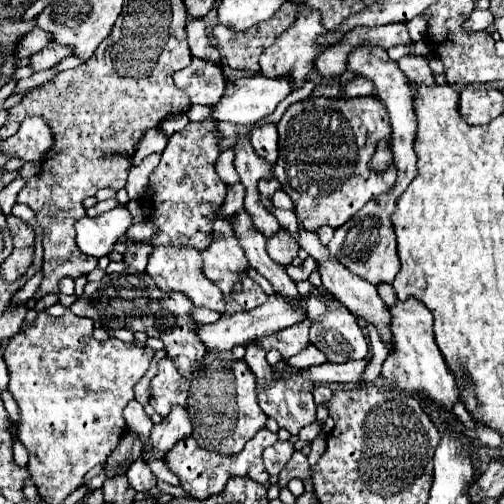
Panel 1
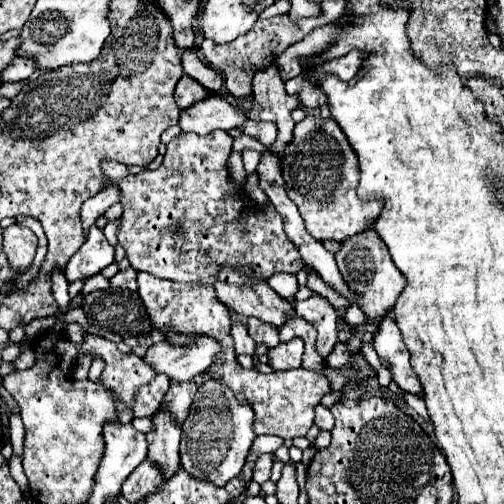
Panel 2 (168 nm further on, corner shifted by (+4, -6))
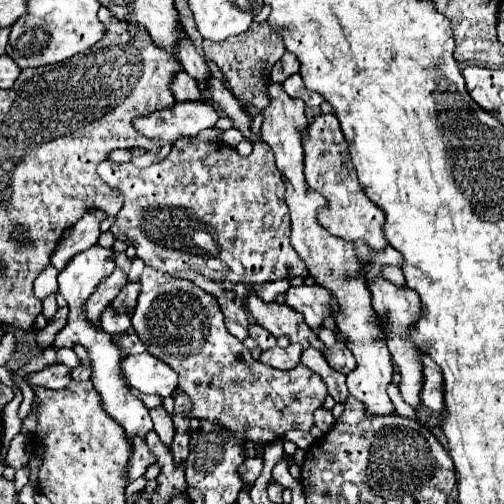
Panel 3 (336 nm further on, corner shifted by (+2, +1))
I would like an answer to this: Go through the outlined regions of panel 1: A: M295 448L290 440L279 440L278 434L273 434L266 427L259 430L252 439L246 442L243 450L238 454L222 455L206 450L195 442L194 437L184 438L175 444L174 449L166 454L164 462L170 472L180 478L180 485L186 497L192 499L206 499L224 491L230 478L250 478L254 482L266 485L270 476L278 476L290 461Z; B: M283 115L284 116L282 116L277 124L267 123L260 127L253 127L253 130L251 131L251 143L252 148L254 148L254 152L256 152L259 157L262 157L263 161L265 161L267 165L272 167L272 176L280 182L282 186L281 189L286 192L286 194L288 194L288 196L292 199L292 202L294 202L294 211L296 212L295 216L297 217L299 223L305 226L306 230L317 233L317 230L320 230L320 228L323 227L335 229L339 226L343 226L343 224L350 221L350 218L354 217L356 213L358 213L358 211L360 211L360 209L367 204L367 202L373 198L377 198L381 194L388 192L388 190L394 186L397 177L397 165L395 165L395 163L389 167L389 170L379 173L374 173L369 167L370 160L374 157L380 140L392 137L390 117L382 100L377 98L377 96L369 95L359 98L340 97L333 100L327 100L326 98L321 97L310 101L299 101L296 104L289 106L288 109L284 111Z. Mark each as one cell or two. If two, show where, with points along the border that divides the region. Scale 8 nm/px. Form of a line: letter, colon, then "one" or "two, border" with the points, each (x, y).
A: two, border (278, 438), (261, 452), (262, 465), (269, 476)
B: two, border (277, 124), (278, 154), (272, 168)

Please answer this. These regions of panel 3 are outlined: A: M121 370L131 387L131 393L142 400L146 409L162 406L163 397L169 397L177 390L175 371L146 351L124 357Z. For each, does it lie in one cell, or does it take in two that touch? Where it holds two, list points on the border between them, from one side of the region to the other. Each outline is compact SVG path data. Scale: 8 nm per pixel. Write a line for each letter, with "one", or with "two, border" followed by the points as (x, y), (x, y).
A: two, border (131, 388), (156, 394), (162, 398)

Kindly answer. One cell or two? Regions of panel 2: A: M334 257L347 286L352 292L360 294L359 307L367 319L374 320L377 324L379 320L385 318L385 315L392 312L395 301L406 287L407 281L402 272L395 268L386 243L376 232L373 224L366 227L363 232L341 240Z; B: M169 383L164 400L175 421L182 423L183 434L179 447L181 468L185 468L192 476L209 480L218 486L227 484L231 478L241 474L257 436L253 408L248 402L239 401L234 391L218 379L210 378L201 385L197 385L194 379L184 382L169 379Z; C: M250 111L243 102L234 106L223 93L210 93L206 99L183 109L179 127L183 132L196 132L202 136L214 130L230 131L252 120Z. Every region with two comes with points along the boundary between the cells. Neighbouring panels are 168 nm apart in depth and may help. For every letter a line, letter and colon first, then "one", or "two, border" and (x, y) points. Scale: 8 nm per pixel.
A: one
B: two, border (198, 385), (191, 404), (183, 423)
C: one

